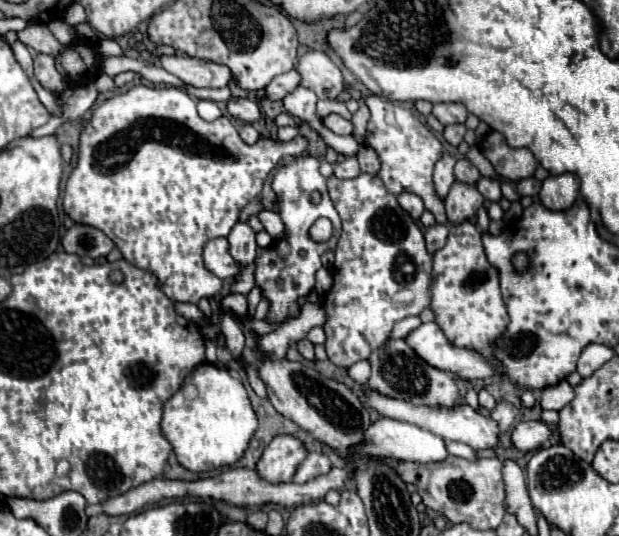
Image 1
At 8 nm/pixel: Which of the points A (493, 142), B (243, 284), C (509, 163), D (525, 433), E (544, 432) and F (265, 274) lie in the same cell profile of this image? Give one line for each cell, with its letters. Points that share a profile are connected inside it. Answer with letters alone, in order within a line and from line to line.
A C
B
D E
F

